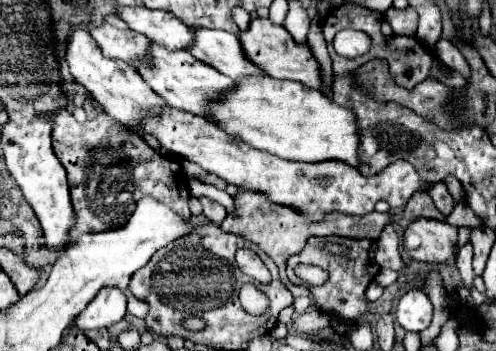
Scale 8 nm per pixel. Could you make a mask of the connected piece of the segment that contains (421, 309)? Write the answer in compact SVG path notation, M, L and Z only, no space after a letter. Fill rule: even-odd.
M408 290L396 306L396 322L408 332L422 332L430 326L432 302L424 290Z

